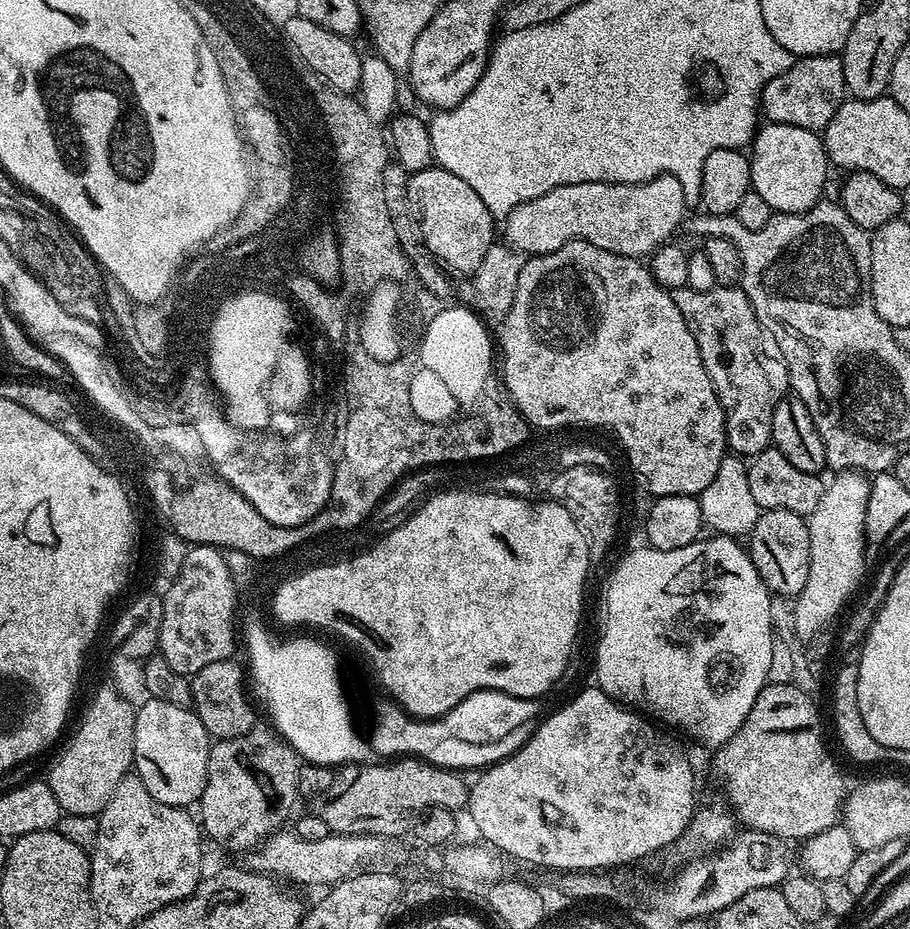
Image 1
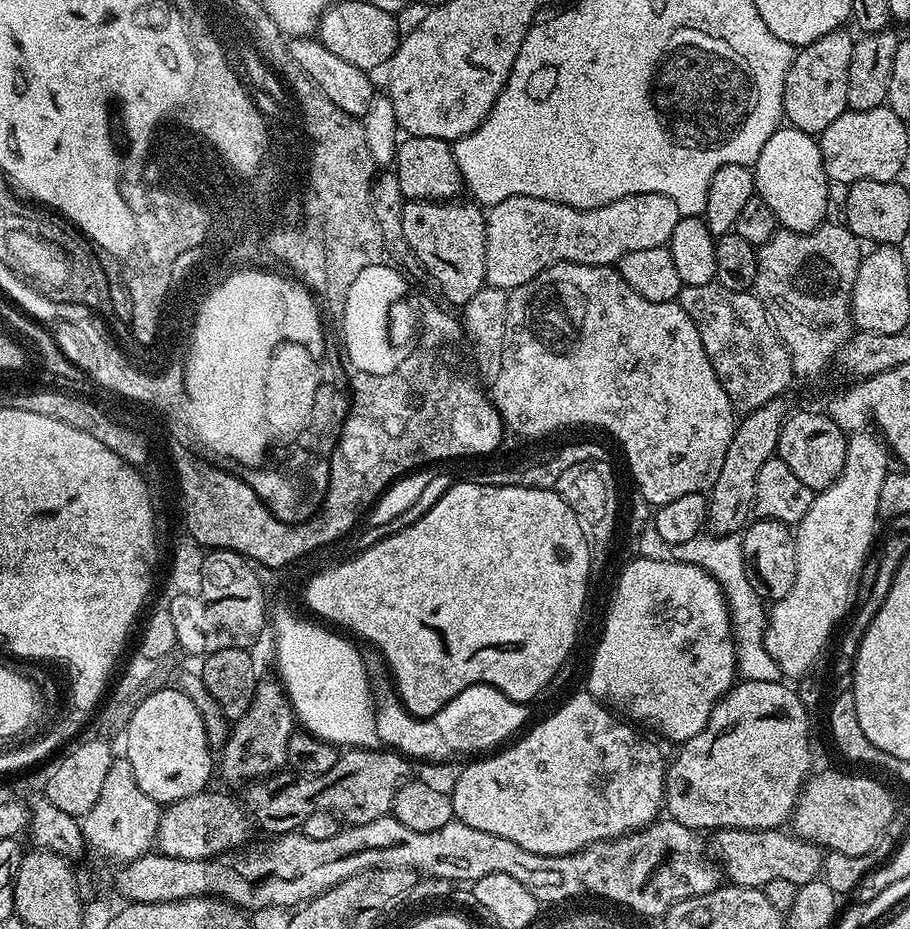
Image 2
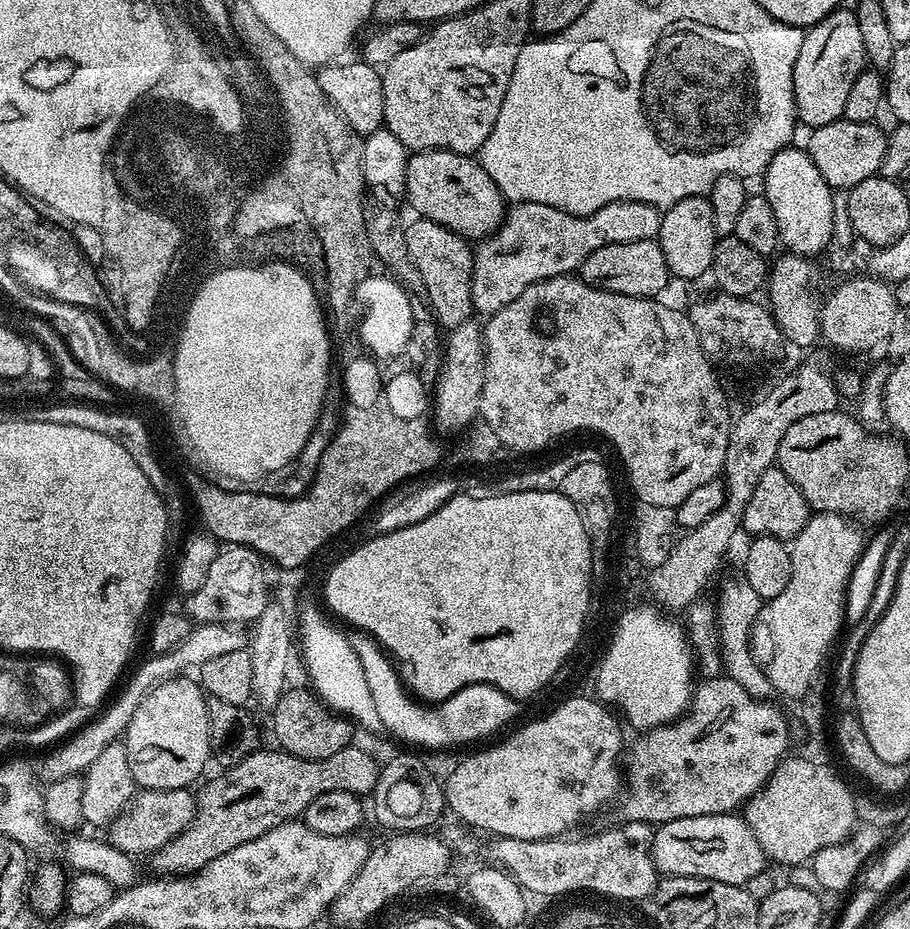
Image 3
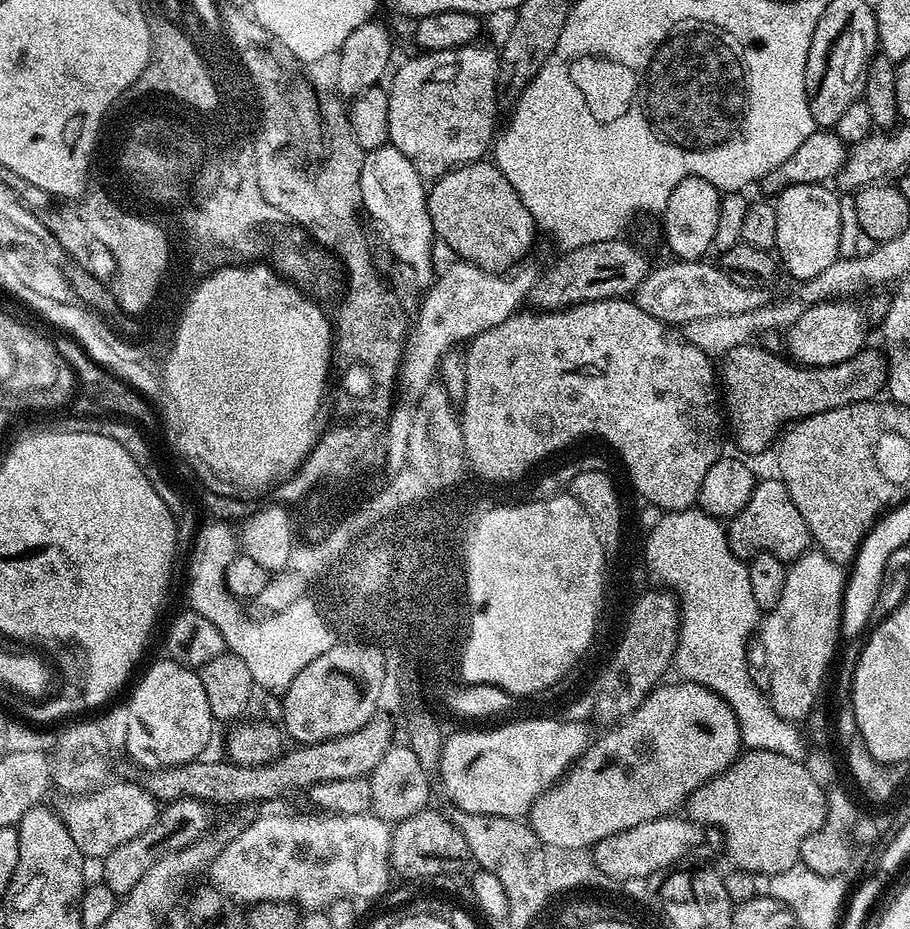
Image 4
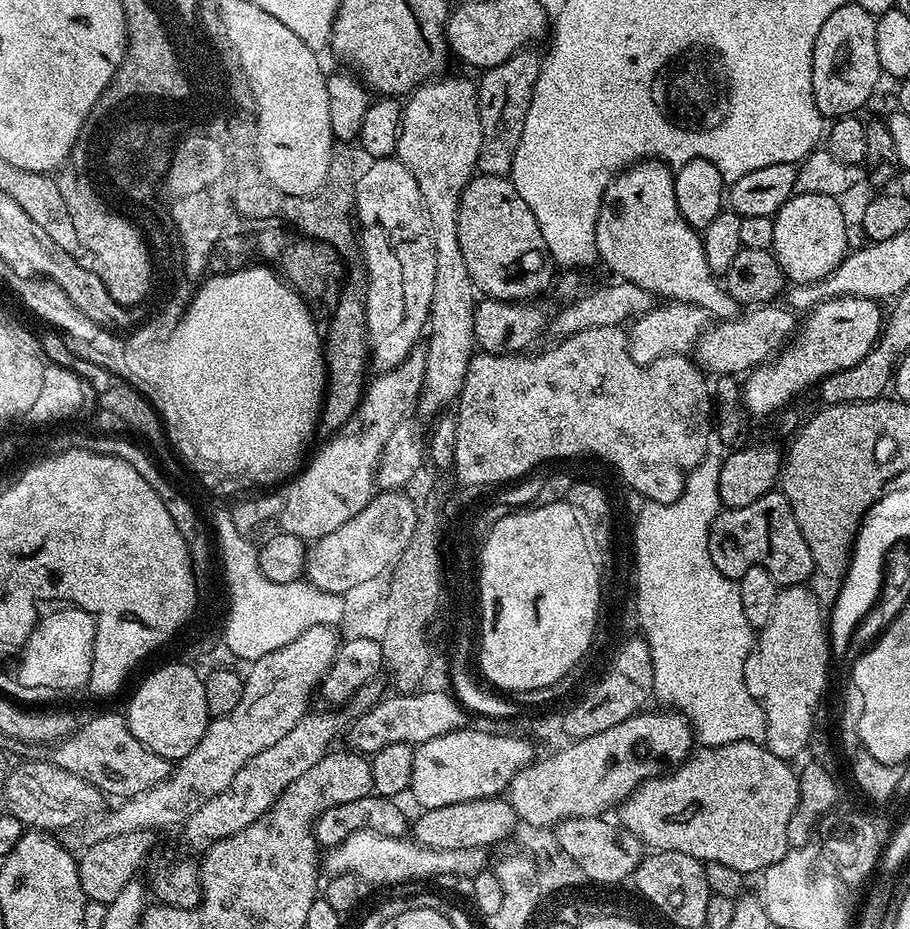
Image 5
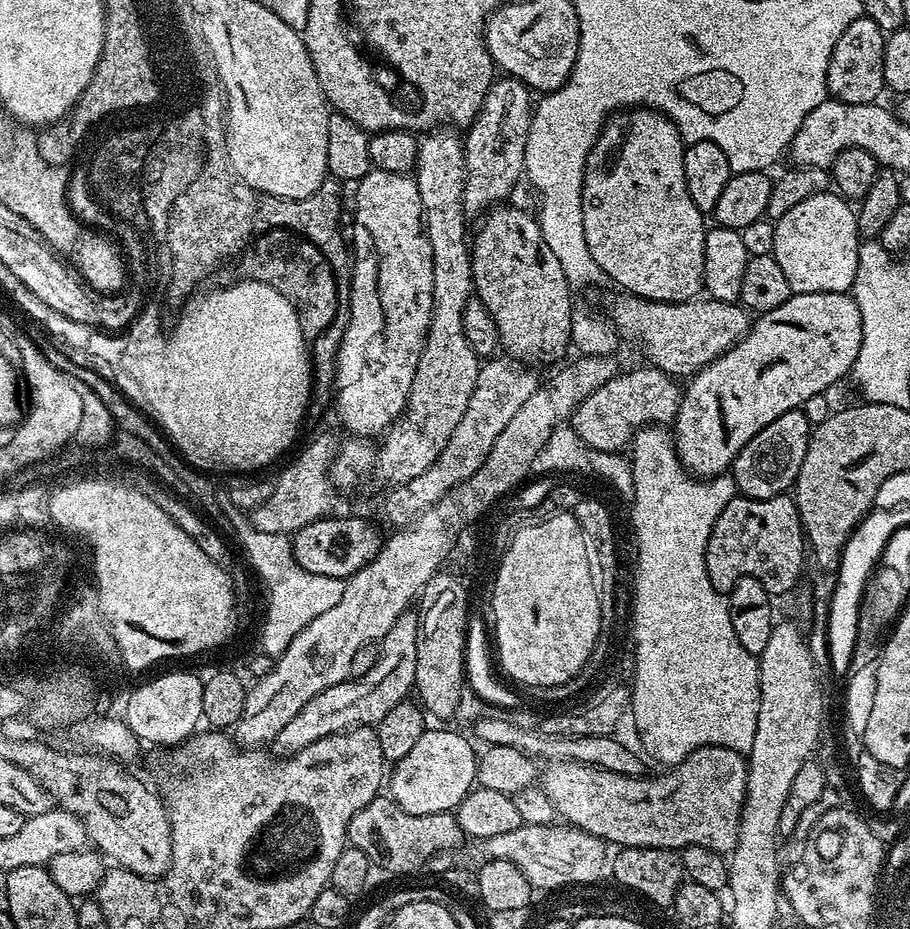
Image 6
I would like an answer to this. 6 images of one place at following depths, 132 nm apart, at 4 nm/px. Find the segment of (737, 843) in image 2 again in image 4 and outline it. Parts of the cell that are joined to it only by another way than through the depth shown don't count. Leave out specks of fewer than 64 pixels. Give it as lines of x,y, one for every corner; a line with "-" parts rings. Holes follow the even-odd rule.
673,814
642,822
610,838
602,838
602,842
592,845
590,853
593,860
600,861
600,867
614,876
649,877
653,873
653,868
669,868
671,864
681,863
688,858
691,852
698,851
704,844
704,832
705,829
693,820

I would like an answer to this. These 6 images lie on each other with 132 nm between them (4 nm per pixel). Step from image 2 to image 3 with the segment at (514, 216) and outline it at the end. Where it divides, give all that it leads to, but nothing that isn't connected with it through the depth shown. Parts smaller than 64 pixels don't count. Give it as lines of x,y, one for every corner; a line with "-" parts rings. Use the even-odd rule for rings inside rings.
619,200
610,206
602,206
589,216
566,214
566,210
558,210
554,206
542,206
542,202
526,202
512,204
505,211
504,221
490,236
475,245
472,257
472,307
477,313
491,314
502,310
502,306
510,306
526,286
539,280
572,274
579,269
590,254
602,250
602,246
610,246
618,242
638,242
639,240
656,240
660,234
661,209
650,206
646,202

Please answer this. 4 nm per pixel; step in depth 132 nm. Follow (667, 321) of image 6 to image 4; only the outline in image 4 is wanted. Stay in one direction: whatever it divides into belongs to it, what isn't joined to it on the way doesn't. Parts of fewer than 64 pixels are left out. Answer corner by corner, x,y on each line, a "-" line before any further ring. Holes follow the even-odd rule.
834,298
818,304
811,304
798,318
798,322
794,322
786,330
788,336
788,352
797,365
807,366
810,368
825,368
826,366
834,366
838,362
846,362
850,358
854,358
854,354
864,351
866,341
864,335
867,334
869,325
866,323
866,312
863,307
860,308
856,304
851,304
851,299

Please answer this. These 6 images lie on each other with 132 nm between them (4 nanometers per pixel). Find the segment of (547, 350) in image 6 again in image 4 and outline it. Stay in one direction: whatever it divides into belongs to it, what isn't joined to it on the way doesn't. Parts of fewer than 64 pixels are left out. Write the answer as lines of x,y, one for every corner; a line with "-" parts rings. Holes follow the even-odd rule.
495,163
463,164
435,177
427,189
432,230
459,259
487,272
507,273
529,259
528,251
538,237
530,210
518,198
518,190
506,182

